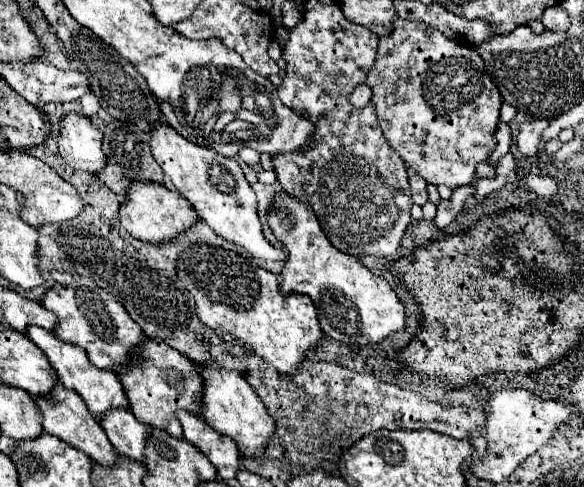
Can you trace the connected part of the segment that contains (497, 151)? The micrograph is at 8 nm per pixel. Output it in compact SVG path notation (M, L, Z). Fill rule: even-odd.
M500 122L500 126L496 128L496 148L490 154L492 164L498 164L498 160L510 150L512 144L512 134L510 134L510 126L506 122Z

